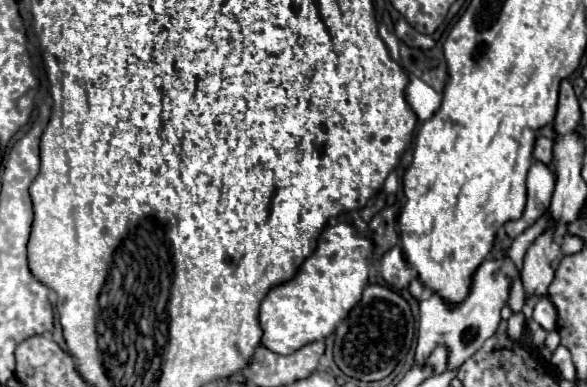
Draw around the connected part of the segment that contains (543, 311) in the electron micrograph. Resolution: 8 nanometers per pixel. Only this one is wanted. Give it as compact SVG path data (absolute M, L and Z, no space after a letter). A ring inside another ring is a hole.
M540 298L534 306L532 320L538 322L544 330L556 330L556 310L548 298Z

